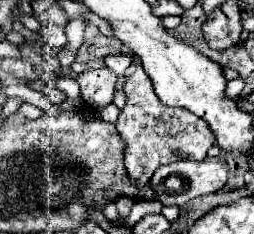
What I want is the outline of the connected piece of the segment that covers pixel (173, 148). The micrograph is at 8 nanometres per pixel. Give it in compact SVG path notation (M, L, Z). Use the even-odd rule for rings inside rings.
M136 61L136 71L126 79L124 83L126 93L126 105L118 115L116 129L122 135L126 143L126 169L136 185L146 185L152 177L152 173L166 163L178 161L178 159L192 159L202 161L206 159L206 151L215 144L216 138L200 117L178 107L164 105L152 89L150 77L142 69L142 63Z

